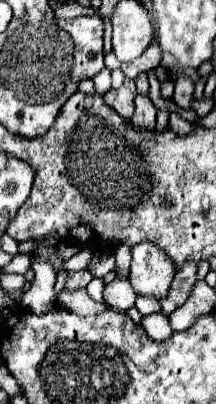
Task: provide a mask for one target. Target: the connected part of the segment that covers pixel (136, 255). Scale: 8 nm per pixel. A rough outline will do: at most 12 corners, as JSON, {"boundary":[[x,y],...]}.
{"boundary":[[151,242],[133,248],[129,282],[141,296],[165,298],[175,266]]}

